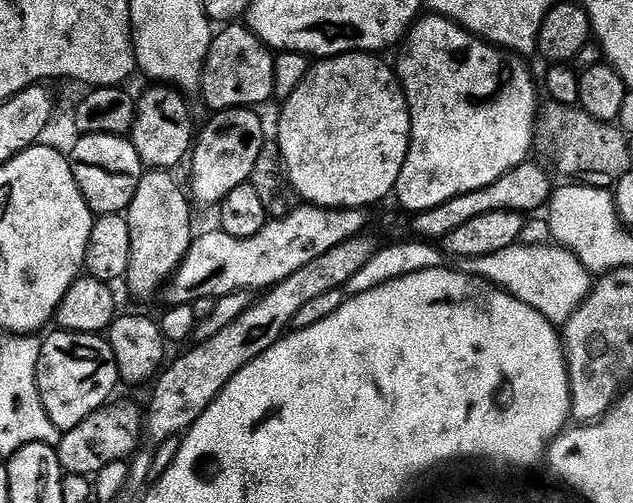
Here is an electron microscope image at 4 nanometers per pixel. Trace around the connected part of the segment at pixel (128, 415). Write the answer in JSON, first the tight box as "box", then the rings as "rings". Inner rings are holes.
{"box":[58,401,142,476],"rings":[[[113,401],[95,410],[78,428],[67,431],[58,447],[61,470],[69,474],[95,476],[106,464],[123,462],[137,453],[142,438],[142,410],[132,402]]]}

